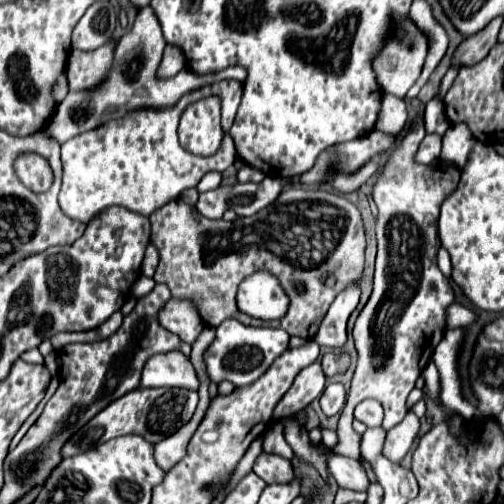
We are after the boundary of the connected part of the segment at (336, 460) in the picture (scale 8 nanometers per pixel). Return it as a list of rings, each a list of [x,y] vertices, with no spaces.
[[[330,454],[328,470],[332,472],[332,476],[336,478],[338,486],[342,486],[342,488],[362,490],[362,492],[364,492],[364,490],[368,490],[368,486],[370,486],[364,468],[362,468],[360,462],[354,460],[354,458]]]

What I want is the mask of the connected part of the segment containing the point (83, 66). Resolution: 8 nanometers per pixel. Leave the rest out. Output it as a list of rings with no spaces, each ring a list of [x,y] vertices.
[[[110,40],[108,44],[92,52],[72,50],[66,70],[70,92],[94,90],[98,84],[102,84],[106,80],[106,74],[110,72],[114,50],[116,50],[116,40]]]

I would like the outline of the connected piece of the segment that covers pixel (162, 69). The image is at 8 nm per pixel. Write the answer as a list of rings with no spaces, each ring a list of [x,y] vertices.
[[[167,44],[164,50],[164,58],[158,66],[158,78],[172,78],[182,68],[186,67],[186,58],[180,48]]]

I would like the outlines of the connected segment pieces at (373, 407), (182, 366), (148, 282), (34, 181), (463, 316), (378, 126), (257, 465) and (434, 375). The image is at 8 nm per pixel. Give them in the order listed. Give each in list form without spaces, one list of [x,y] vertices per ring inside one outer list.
[[[364,400],[356,406],[356,412],[354,412],[354,418],[364,422],[368,428],[376,428],[382,424],[382,418],[384,418],[384,412],[382,412],[382,406],[374,400]]]
[[[166,352],[152,356],[142,372],[142,386],[144,388],[158,388],[158,386],[178,386],[198,390],[200,382],[192,362],[180,352]]]
[[[140,276],[138,278],[138,282],[134,284],[134,288],[132,288],[132,294],[136,296],[136,298],[142,298],[142,296],[146,296],[152,288],[154,288],[154,280],[152,278],[146,278],[146,276]]]
[[[22,154],[14,162],[14,168],[20,180],[26,182],[26,186],[34,192],[44,192],[52,184],[52,170],[48,162],[38,154]]]
[[[454,302],[450,308],[446,308],[446,328],[464,328],[470,322],[474,322],[474,312],[470,308],[464,308],[462,304]]]
[[[382,94],[382,110],[378,114],[374,130],[398,136],[404,130],[406,120],[408,114],[406,114],[404,100],[392,94]]]
[[[260,454],[256,458],[252,470],[268,484],[276,484],[276,482],[286,484],[286,482],[294,480],[294,472],[292,472],[290,462],[284,458],[278,458],[274,454]]]
[[[430,362],[430,364],[426,366],[426,370],[424,370],[422,376],[424,376],[424,380],[426,380],[428,394],[430,394],[432,398],[436,398],[436,394],[438,394],[438,370],[436,370],[434,362]]]

